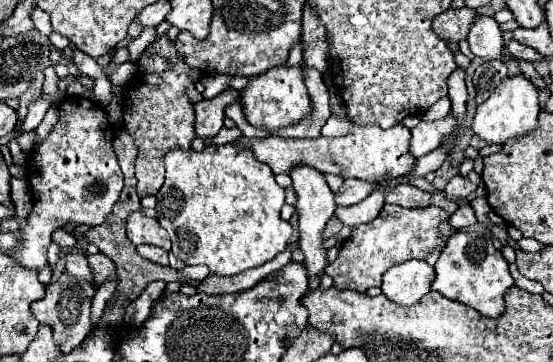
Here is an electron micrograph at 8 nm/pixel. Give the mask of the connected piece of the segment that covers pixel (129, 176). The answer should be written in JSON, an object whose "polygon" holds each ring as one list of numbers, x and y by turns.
{"polygon":[[122,128,114,140,114,150,116,150,116,156,118,156,118,162,122,166,122,172,124,172,124,190,120,194,120,202,116,202,116,206,112,208,112,214,104,220,104,224,96,226,96,228,88,228,84,232,84,240,88,244,96,244,98,250,102,254,106,254,108,258,112,258,112,262,116,264,116,270,118,270,118,286,116,286,116,300,110,302,110,306,106,308,106,312,102,314,102,318,98,320,98,326,114,326,116,322,122,320,124,316,124,310,130,302,134,302,144,286,148,286,150,282,154,280,164,280,164,282,180,282,180,284,190,284,190,286,200,286,202,282,194,282,194,280,188,280,184,278,178,270,170,268,170,266,158,266,146,258,142,258,140,254,136,254,136,246,128,240,126,236,126,218,130,212,134,210,140,210,140,196,136,194,136,176,134,176,134,158,136,158,136,146,132,142,132,138,128,136,128,132]]}

